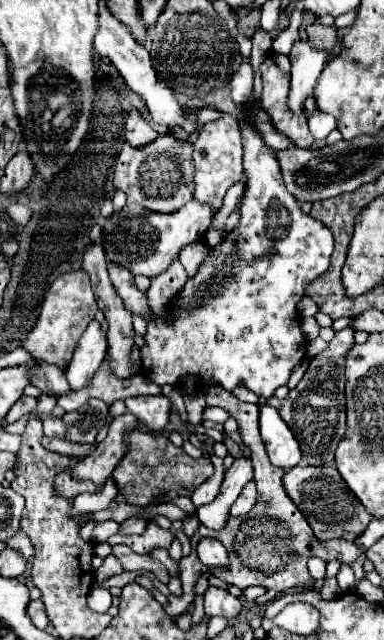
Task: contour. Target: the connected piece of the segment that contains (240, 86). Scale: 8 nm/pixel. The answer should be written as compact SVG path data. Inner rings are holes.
M243 61L239 71L231 79L231 99L237 105L243 105L243 101L247 101L251 91L253 91L253 67L249 61Z

